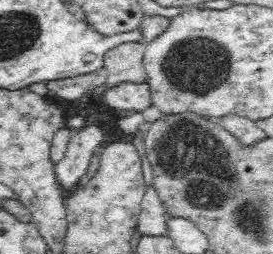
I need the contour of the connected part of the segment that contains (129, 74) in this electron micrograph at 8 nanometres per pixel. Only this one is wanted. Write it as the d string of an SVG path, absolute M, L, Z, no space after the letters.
M123 42L102 53L99 71L105 75L105 87L113 88L123 83L146 83L141 58L144 43Z

